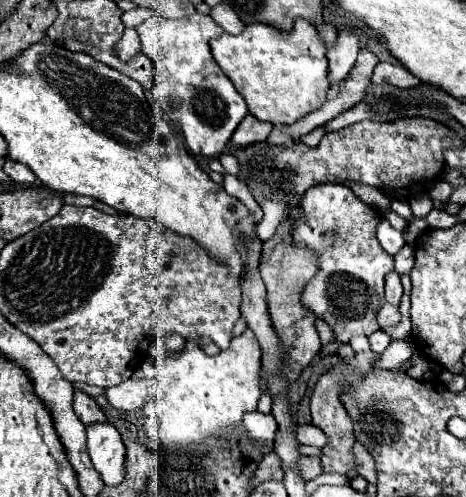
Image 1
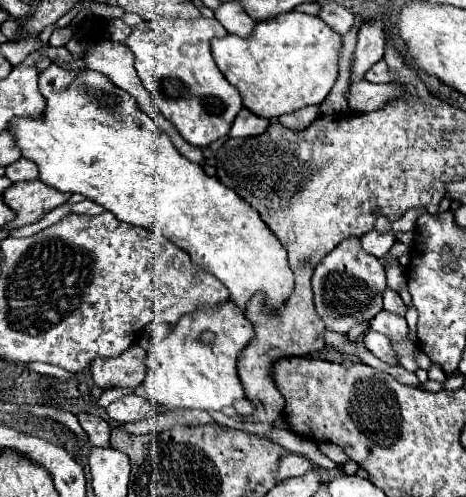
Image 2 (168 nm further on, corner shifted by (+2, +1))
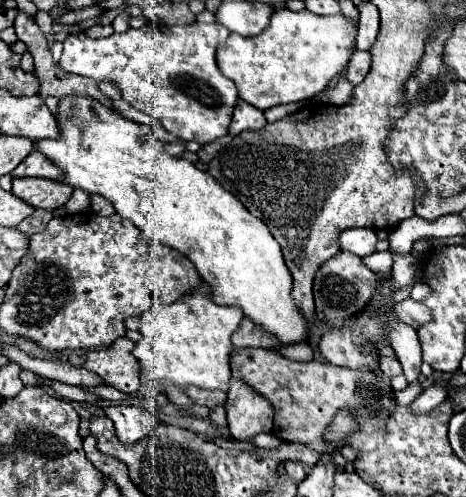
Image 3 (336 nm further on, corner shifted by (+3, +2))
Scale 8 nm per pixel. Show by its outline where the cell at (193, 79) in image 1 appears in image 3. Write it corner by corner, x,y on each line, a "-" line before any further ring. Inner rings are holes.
148,22
138,30
130,28
108,38
72,34
64,40
64,52
58,64
66,72
82,74
96,82
112,82
124,102
158,120
176,138
196,140
204,146
228,134
232,110
238,100
236,84
222,76
216,66
216,48
228,36
230,30
220,22
194,22
188,26

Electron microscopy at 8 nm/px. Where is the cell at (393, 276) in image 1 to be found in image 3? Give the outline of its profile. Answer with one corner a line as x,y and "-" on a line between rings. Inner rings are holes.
412,298
394,304
394,314
402,322
408,322
408,326
412,326
412,328
418,328
432,318
432,314
428,314
428,308
422,302
416,302

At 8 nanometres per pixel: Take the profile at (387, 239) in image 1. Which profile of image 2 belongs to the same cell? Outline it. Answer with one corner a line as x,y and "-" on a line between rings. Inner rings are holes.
373,229
373,231
369,231
369,233
365,233
365,235
361,237
363,249
365,249
367,253
375,255
375,257
383,257
383,255
393,247
393,243
395,243
393,231
379,233
377,229

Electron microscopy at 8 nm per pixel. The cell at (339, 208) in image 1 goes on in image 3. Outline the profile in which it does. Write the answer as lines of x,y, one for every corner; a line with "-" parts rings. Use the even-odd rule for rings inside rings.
338,252
330,260
326,260
314,278
314,302
316,302
316,316
330,324
350,318
352,314
364,310
372,298
376,288
376,276
370,268
362,264
356,254

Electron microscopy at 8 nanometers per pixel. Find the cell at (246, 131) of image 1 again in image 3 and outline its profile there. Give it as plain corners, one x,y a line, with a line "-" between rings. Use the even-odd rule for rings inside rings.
238,100
236,108
234,108
234,116
232,116
232,124
230,124
230,134
236,136
242,130
260,130
266,126
266,118
264,112
254,108
252,104

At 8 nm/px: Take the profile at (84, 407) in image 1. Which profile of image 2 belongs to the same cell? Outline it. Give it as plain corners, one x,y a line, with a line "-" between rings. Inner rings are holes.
79,413
77,415
79,425
87,431
91,445
99,445
99,447
109,447
109,423
97,415
89,415
89,413

